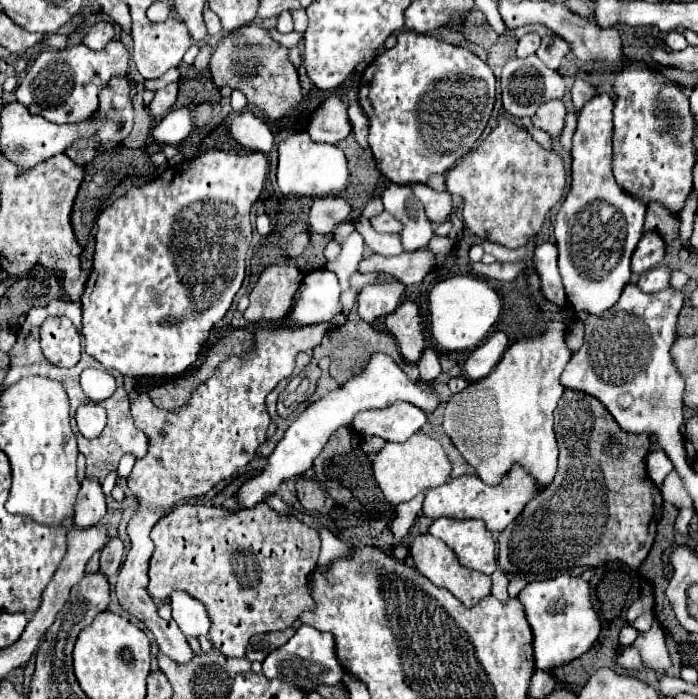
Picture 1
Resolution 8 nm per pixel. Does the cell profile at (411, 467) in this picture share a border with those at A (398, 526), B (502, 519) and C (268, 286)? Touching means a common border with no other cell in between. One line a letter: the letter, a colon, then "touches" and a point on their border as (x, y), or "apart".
A: touches (411, 498)
B: touches (438, 485)
C: apart

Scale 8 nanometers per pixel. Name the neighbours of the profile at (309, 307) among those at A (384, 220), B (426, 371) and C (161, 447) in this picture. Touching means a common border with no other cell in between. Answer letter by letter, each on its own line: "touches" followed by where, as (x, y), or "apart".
A: apart
B: apart
C: touches (314, 323)

